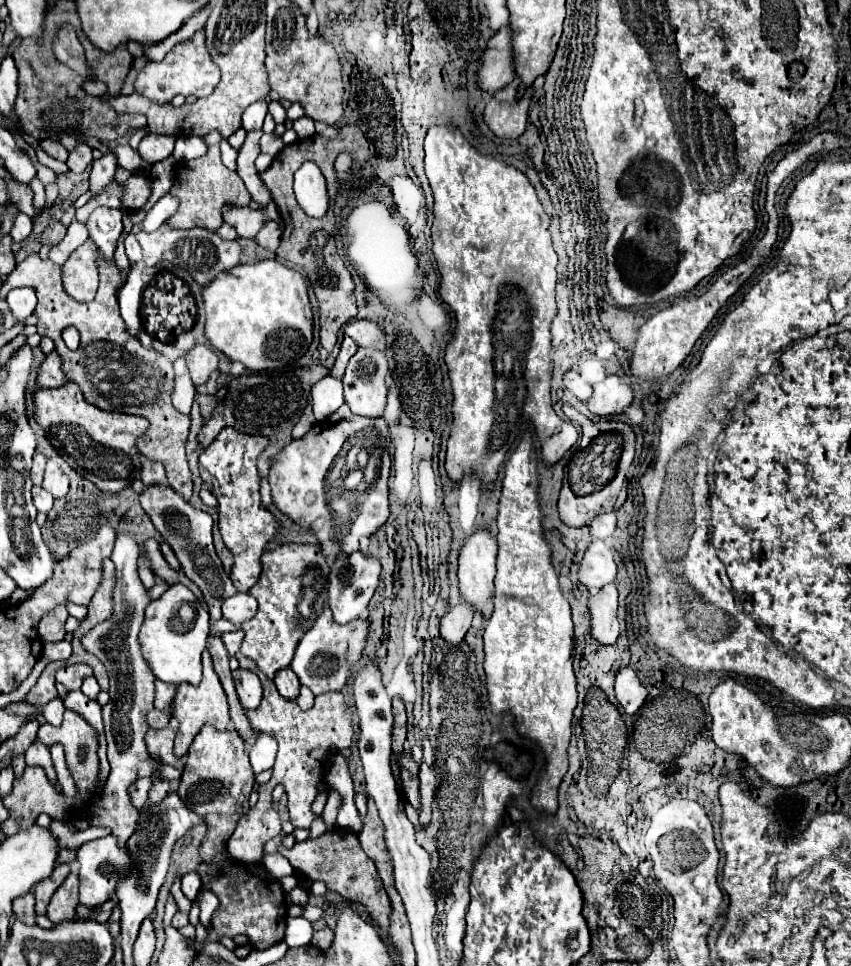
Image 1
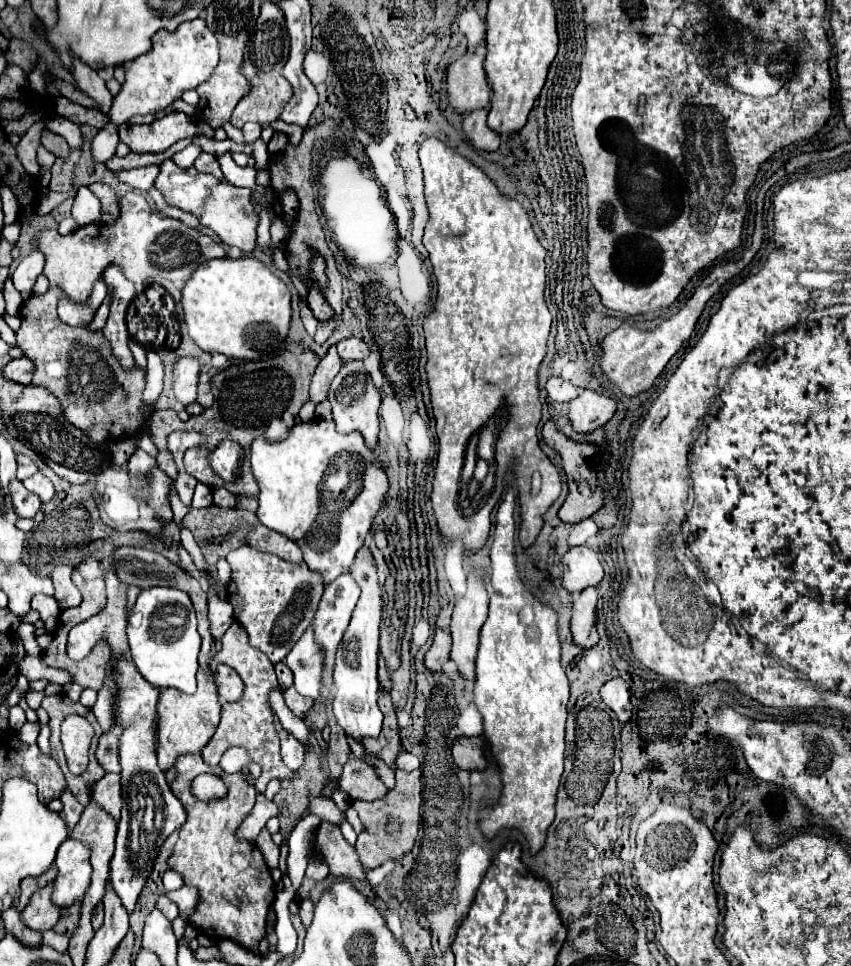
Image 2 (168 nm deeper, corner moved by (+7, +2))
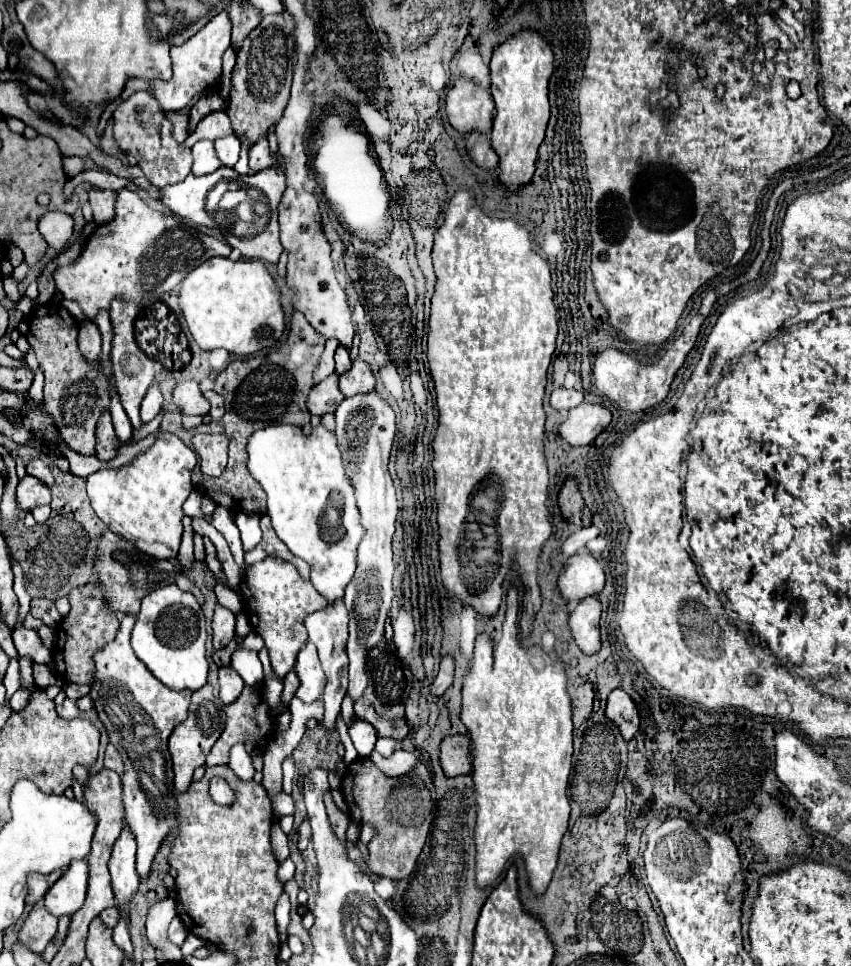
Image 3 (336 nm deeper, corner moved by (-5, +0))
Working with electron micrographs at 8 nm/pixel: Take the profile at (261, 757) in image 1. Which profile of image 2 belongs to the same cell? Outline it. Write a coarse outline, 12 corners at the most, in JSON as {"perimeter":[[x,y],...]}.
{"perimeter":[[229,748],[219,766],[225,772],[247,772],[251,760],[245,748]]}

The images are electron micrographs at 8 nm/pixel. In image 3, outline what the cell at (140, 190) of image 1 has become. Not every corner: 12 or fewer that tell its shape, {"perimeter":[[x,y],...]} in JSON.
{"perimeter":[[89,190],[95,222],[111,222],[117,194]]}

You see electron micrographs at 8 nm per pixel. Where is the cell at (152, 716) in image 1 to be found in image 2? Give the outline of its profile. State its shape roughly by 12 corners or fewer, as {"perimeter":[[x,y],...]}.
{"perimeter":[[123,728],[101,734],[97,758],[107,772],[119,772]]}

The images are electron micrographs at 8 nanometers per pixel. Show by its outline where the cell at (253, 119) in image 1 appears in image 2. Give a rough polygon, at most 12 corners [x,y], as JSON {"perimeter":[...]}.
{"perimeter":[[247,122],[241,130],[247,144],[261,136],[261,124]]}

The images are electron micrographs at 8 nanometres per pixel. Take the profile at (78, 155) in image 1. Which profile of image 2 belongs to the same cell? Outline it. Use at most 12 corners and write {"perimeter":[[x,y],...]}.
{"perimeter":[[43,130],[41,144],[57,158],[69,158],[63,136]]}

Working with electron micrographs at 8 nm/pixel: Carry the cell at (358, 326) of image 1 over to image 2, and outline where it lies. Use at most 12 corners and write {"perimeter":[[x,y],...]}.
{"perimeter":[[357,336],[343,338],[337,350],[345,360],[363,360],[371,348]]}

